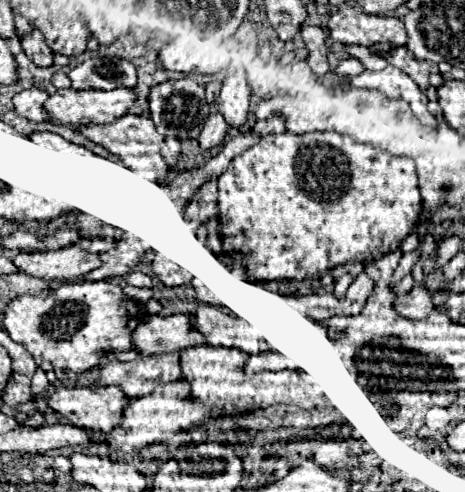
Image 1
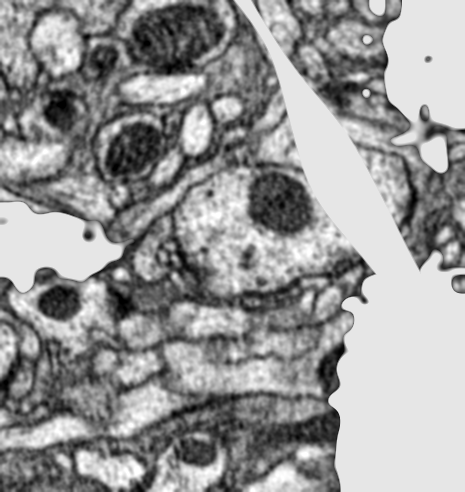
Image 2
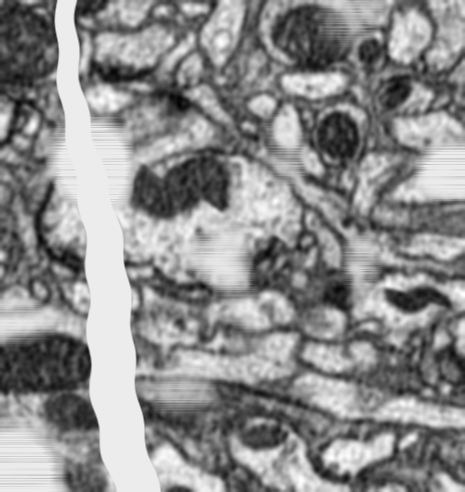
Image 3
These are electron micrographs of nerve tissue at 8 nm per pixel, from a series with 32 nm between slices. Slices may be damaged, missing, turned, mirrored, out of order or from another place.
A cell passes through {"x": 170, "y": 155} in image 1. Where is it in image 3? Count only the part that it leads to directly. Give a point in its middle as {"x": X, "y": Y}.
{"x": 346, "y": 184}

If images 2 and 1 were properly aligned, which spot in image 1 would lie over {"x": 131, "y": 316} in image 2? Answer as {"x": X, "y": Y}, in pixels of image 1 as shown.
{"x": 147, "y": 322}

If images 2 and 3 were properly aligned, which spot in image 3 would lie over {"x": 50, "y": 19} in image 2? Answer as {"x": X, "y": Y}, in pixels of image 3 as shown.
{"x": 414, "y": 9}

